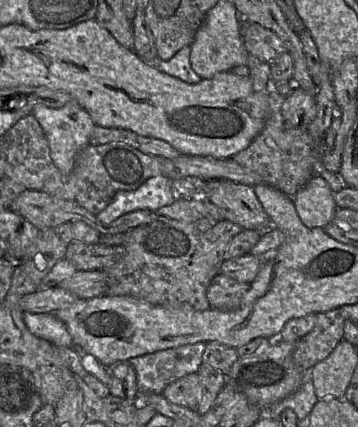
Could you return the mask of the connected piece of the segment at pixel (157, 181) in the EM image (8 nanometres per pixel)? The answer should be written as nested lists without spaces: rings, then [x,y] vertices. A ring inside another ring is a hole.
[[[155,176],[146,180],[139,188],[132,191],[119,191],[109,205],[97,214],[96,220],[101,225],[108,225],[122,215],[138,211],[156,211],[175,202],[171,191],[170,179]]]

